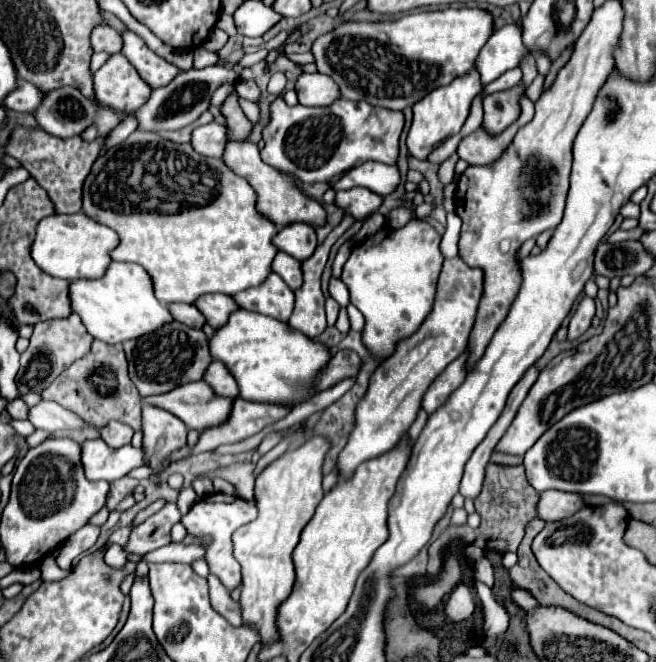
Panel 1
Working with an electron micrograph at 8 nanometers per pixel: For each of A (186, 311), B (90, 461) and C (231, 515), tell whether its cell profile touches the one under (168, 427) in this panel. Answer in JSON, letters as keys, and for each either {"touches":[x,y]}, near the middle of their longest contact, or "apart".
{"A":"apart","B":{"touches":[144,455]},"C":"apart"}

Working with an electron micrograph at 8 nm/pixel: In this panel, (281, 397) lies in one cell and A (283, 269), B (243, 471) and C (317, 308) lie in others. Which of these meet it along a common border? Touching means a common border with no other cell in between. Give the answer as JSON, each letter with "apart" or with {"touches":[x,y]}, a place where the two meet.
{"A":"apart","B":"apart","C":{"touches":[299,330]}}

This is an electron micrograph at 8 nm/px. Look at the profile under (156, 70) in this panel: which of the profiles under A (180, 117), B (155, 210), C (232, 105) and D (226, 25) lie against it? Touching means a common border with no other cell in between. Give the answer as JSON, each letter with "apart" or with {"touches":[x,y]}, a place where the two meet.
{"A":{"touches":[167,83]},"B":"apart","C":"apart","D":"apart"}

